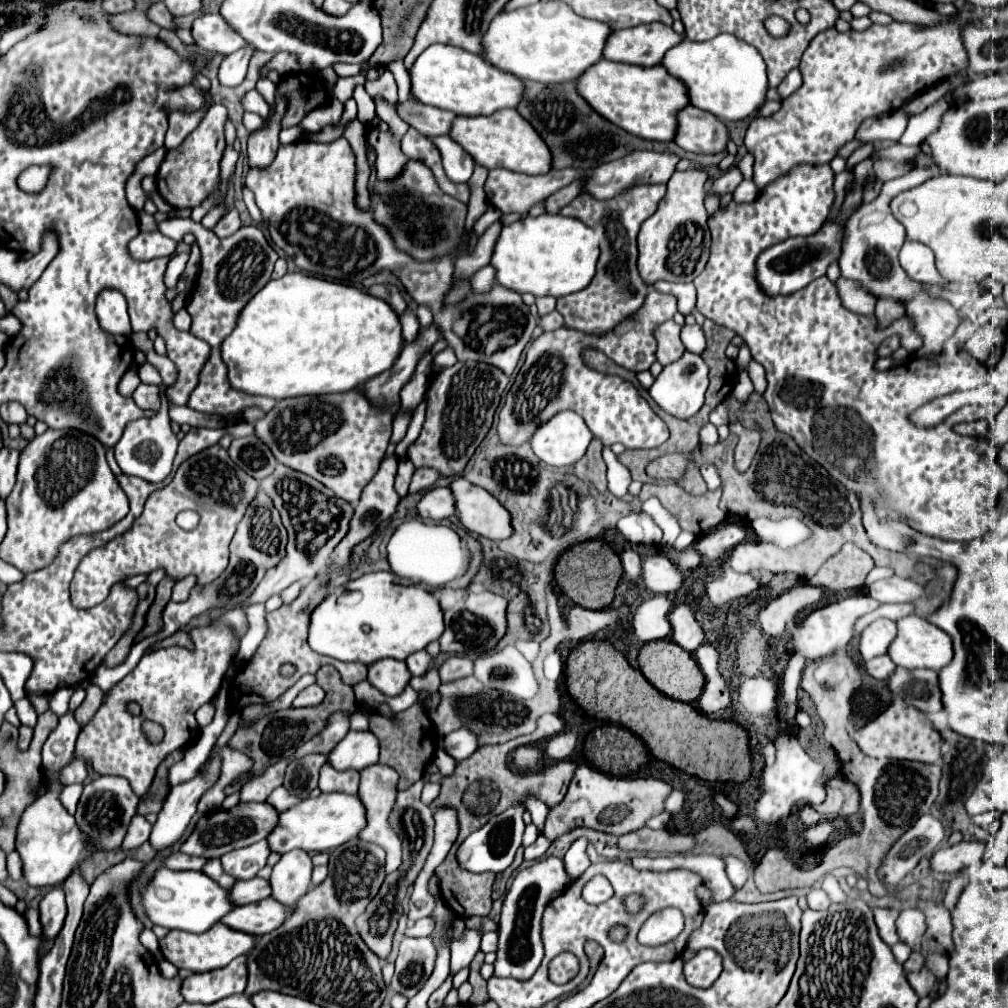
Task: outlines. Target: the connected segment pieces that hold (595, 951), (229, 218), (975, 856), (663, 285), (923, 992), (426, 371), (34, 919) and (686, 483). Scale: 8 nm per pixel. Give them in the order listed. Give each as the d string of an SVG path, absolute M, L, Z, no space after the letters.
M586 942L586 956L588 956L588 960L590 960L590 971L586 979L590 979L591 981L594 970L596 970L596 966L600 964L604 952L602 952L602 948L600 948L596 942Z
M230 210L226 216L220 218L220 222L214 226L214 232L220 236L220 238L226 238L230 236L232 232L238 232L242 228L242 222L238 218L238 212L236 210Z
M980 840L960 842L946 850L934 852L934 856L930 858L930 866L932 866L932 870L944 872L944 874L956 874L956 872L968 868L970 864L980 862L984 858L986 850L988 850L988 844L980 842Z
M656 282L656 290L664 294L672 294L678 300L678 312L692 314L696 310L696 288L694 284L676 284L676 282Z
M924 966L920 972L908 974L908 982L914 988L914 992L922 998L922 996L928 996L930 994L930 990L934 986L934 974Z
M426 354L420 360L420 364L418 364L414 376L412 376L412 380L402 388L402 392L400 392L400 402L402 404L400 404L398 414L402 414L402 412L414 414L416 408L418 408L418 404L424 400L428 376L430 376L430 360L432 360L432 354Z
M28 908L28 910L24 912L24 916L26 916L26 920L28 920L28 930L30 930L30 934L32 934L32 936L40 936L40 914L38 914L38 910Z
M688 470L682 478L680 478L682 486L692 492L692 494L704 494L706 492L706 482L702 480L700 472L698 470Z

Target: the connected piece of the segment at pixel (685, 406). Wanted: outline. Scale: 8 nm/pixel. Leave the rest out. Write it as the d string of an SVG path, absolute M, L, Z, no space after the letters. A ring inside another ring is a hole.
M684 352L684 356L678 362L664 366L662 374L656 378L656 382L648 392L664 412L686 420L686 418L692 418L702 408L706 388L708 388L708 366L704 364L702 356Z

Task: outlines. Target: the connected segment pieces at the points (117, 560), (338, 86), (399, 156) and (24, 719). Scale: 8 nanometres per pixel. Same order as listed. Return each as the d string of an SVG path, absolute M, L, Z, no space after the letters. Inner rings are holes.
M218 444L184 460L174 472L172 482L148 496L144 512L132 530L84 556L70 584L72 606L92 608L104 602L114 584L136 574L150 574L158 568L166 570L166 576L176 582L194 574L198 588L212 584L228 566L230 540L256 494L258 480L244 474ZM182 510L200 514L198 526L190 532L176 524L176 514Z
M369 60L361 64L361 72L354 76L339 78L332 89L333 98L345 103L352 97L353 90L358 84L364 84L366 82L367 70L371 68Z
M374 96L376 104L376 116L388 124L386 132L372 132L370 144L376 150L376 178L378 180L390 180L398 178L398 174L404 172L404 166L410 162L408 156L400 150L400 138L410 128L398 114L396 106L388 102L384 96ZM374 136L374 138L372 138Z
M22 698L14 704L14 708L18 710L18 716L20 716L20 722L26 724L26 726L34 726L36 724L36 710L32 706L32 702L28 698Z

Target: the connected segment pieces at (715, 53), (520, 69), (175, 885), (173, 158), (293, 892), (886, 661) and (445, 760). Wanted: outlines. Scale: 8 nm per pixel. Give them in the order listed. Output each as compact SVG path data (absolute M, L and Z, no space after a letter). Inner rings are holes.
M720 34L708 42L684 40L668 50L662 66L688 86L692 106L698 106L720 120L724 118L724 122L738 122L754 116L766 102L768 76L764 60L754 46L736 40L732 34Z
M538 2L532 6L516 8L512 12L500 12L482 44L486 48L484 58L522 80L534 82L574 82L604 58L604 42L608 42L608 26L598 20L584 20L564 2Z
M170 868L156 870L152 882L144 890L144 906L148 918L156 926L186 932L206 932L224 918L236 904L230 898L230 888L222 888L218 882L208 878L204 872L174 872Z
M222 104L210 106L200 126L178 148L168 150L156 174L156 184L158 184L160 196L172 208L196 208L208 196L220 190L220 182L222 182L220 180L220 160L226 148L226 138L224 138L226 120L228 120L228 112Z
M292 850L284 854L270 876L272 898L286 906L294 906L300 896L310 890L310 872L310 854L304 854L304 850Z
M878 656L878 658L872 658L866 662L866 670L870 676L874 676L878 680L888 680L894 674L896 664L888 656Z
M436 750L436 752L434 752L434 762L436 762L436 766L440 768L442 776L452 774L454 768L456 768L456 760L452 760L452 756L450 756L448 752L444 752L444 750Z

